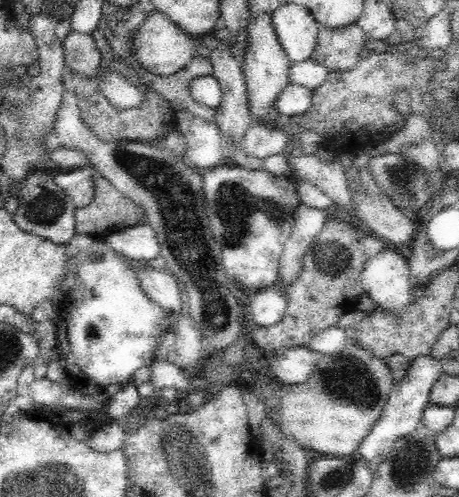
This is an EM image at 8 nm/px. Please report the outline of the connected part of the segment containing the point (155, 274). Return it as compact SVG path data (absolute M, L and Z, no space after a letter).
M152 266L137 271L142 291L156 305L169 313L179 314L185 310L185 298L180 296L176 278L167 270L156 270Z

